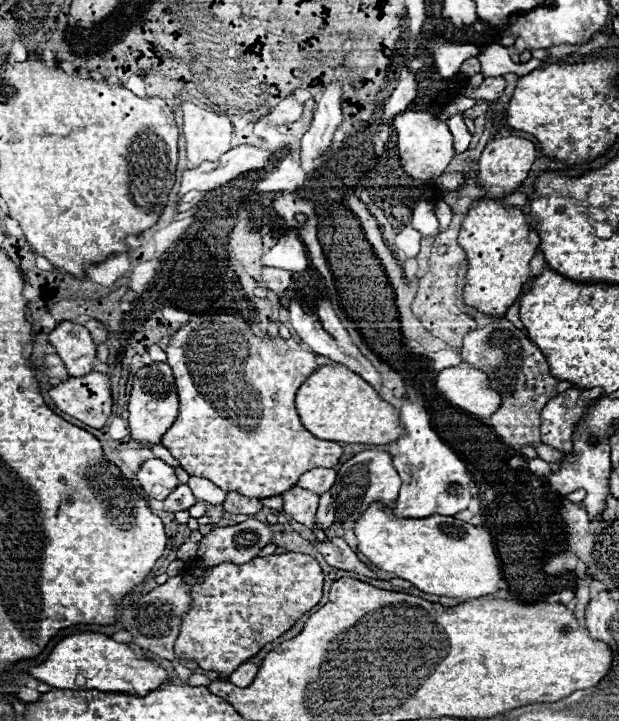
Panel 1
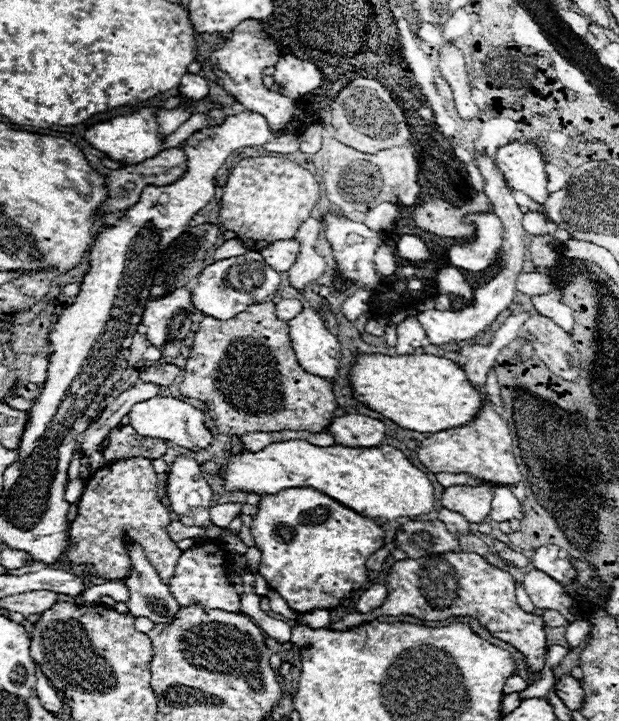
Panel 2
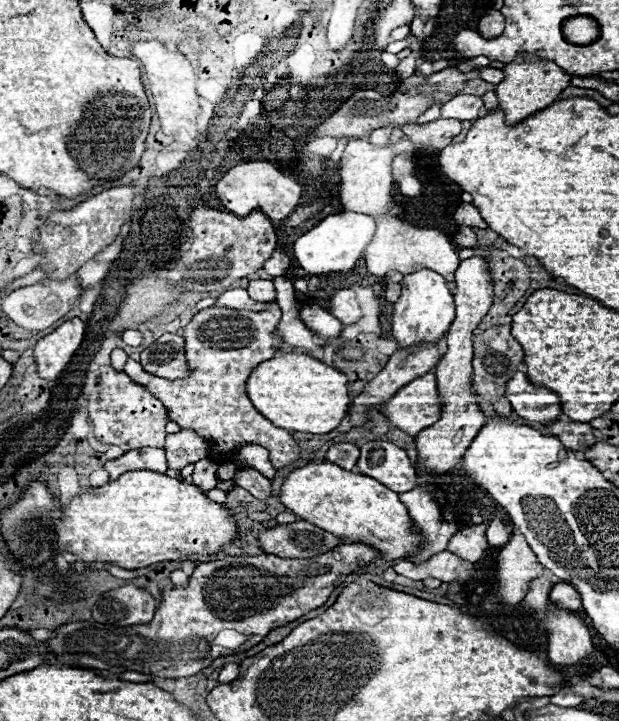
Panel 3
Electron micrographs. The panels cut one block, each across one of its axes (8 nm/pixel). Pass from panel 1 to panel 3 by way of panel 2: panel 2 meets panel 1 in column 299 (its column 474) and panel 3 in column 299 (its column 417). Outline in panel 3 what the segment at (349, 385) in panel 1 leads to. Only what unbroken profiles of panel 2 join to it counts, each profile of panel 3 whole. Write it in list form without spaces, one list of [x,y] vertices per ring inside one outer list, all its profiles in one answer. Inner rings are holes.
[[[278,354],[258,364],[246,382],[254,408],[274,426],[288,432],[328,434],[340,426],[348,406],[348,378],[344,372],[318,362],[306,354]]]

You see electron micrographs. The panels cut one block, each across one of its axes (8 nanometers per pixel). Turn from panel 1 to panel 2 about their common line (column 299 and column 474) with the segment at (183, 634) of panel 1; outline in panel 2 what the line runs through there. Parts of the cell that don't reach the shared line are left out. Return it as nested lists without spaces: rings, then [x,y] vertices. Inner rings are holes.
[[[446,552],[424,558],[406,558],[396,562],[386,578],[388,598],[374,612],[362,614],[352,611],[343,619],[331,624],[331,629],[344,631],[363,623],[376,620],[378,616],[414,616],[420,620],[440,622],[450,616],[470,616],[478,620],[488,632],[512,644],[526,656],[528,674],[538,674],[544,666],[546,656],[546,632],[542,616],[524,612],[516,604],[514,578],[490,562],[486,562],[480,554],[474,552]]]

